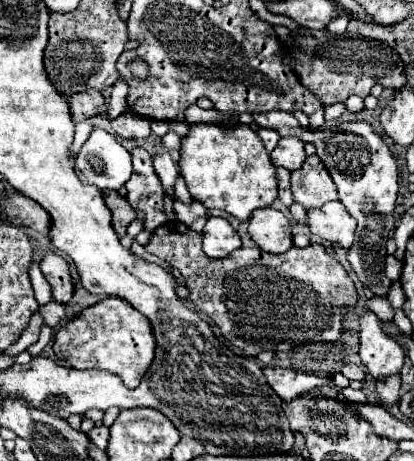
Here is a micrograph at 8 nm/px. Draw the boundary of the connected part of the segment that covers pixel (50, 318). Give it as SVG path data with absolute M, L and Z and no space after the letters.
M55 300L47 302L45 306L39 306L39 314L43 316L45 324L51 326L51 328L57 328L57 326L61 326L67 320L67 308L65 308L65 304L55 302Z

